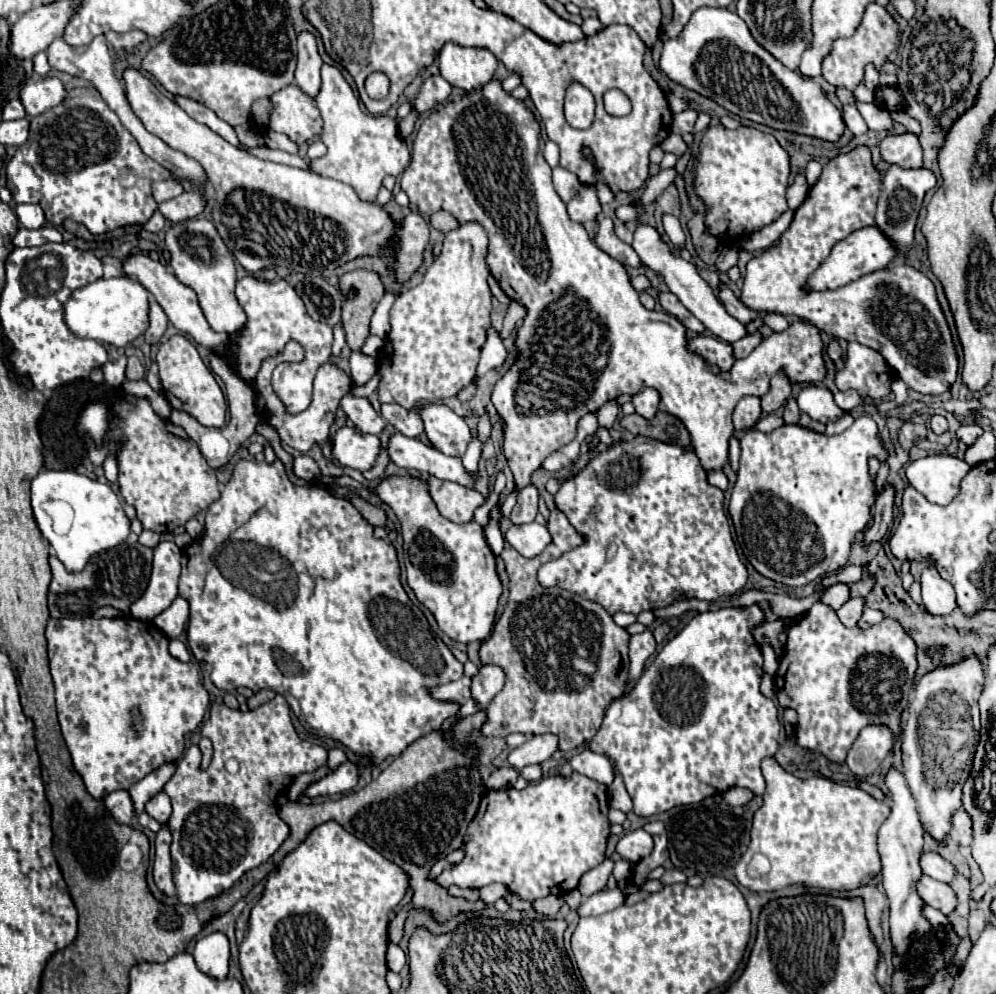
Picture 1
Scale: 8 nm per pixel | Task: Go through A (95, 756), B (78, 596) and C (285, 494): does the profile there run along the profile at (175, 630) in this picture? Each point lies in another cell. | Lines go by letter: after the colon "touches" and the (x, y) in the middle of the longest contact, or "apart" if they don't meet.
A: touches (160, 630)
B: apart
C: touches (188, 609)

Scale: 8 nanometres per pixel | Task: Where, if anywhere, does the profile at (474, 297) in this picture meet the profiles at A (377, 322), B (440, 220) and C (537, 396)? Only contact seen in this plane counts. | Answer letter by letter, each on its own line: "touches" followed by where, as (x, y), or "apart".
A: touches (389, 317)
B: touches (452, 229)
C: touches (487, 237)

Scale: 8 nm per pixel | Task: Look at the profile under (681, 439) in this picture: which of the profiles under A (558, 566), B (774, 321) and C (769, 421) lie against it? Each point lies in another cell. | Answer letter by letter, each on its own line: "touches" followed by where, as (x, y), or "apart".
A: touches (661, 441)
B: apart
C: apart

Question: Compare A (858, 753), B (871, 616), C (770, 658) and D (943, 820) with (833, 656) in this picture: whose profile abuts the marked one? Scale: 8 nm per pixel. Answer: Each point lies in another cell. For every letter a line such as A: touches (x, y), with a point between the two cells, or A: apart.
A: touches (864, 727)
B: touches (870, 625)
C: touches (778, 667)
D: touches (906, 708)

